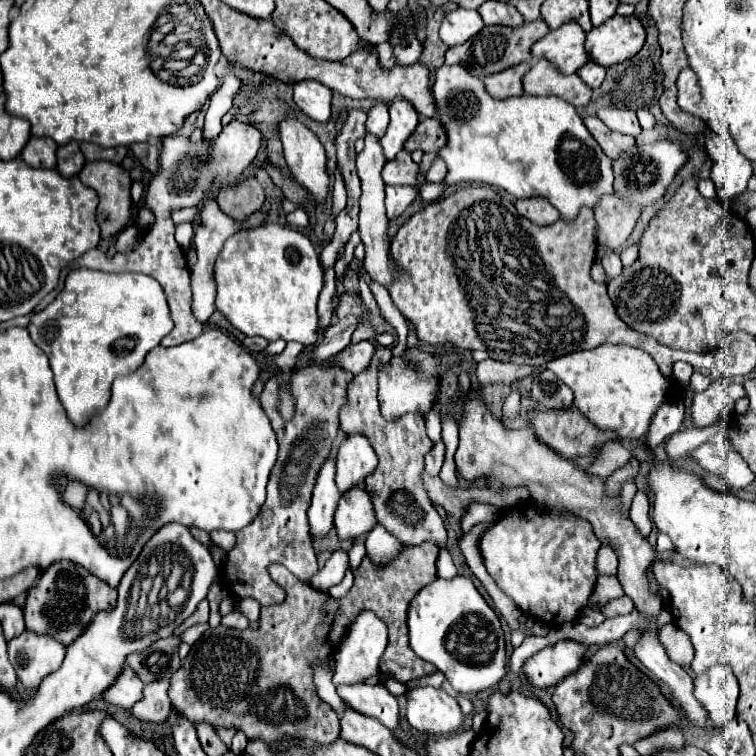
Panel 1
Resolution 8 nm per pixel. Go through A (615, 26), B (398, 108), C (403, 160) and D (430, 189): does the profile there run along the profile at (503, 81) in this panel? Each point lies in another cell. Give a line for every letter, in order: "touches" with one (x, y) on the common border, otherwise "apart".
A: apart
B: apart
C: apart
D: touches (497, 98)

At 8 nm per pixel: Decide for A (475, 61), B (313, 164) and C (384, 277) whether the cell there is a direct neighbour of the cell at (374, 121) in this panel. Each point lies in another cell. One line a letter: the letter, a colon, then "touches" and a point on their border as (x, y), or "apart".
A: apart
B: apart
C: touches (373, 134)

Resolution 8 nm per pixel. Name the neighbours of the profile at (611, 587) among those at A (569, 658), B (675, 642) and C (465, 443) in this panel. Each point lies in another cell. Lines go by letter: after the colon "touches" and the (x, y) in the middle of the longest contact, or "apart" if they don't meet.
A: apart
B: apart
C: touches (620, 584)

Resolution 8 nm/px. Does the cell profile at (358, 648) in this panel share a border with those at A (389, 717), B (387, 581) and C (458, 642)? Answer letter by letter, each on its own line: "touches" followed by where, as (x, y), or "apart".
A: touches (350, 684)
B: touches (352, 625)
C: apart

